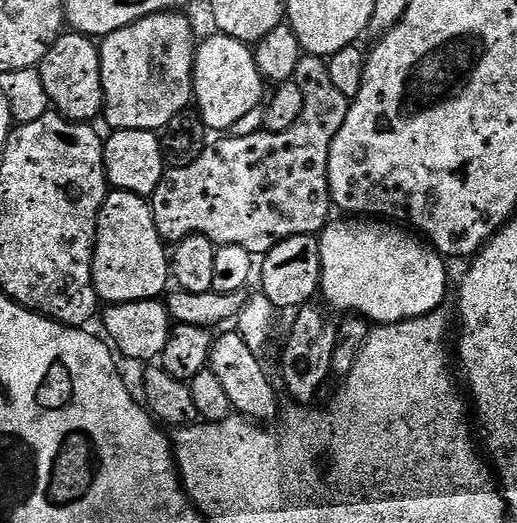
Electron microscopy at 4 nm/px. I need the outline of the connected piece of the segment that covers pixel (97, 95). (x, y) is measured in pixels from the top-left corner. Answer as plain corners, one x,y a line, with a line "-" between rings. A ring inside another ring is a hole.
73,30
59,36
42,59
40,71
44,90
48,90
53,111
58,115
79,122
94,122
103,115
102,58
99,45
91,37

